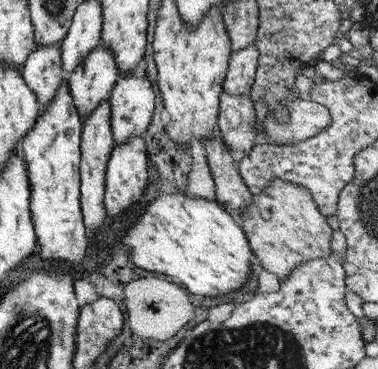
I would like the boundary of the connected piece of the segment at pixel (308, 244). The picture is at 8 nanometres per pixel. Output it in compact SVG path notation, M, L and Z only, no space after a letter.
M275 177L261 193L253 195L251 205L241 211L239 217L243 221L245 237L253 247L253 255L259 259L259 265L273 273L279 281L287 279L291 271L303 263L333 257L329 249L333 231L329 229L325 215L321 215L317 209L311 193L301 185Z

